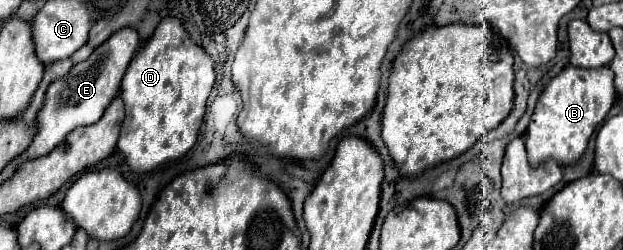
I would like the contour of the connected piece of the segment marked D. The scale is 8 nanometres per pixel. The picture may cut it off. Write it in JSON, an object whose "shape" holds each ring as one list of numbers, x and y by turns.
{"shape":[[164,18,154,36,146,46,132,58,120,88,120,96,126,106,126,116,122,120,118,150,124,154,132,172,150,172,168,160,184,156,198,138,198,130,204,120,206,100,214,86,214,62,212,58,188,36,178,18]]}

